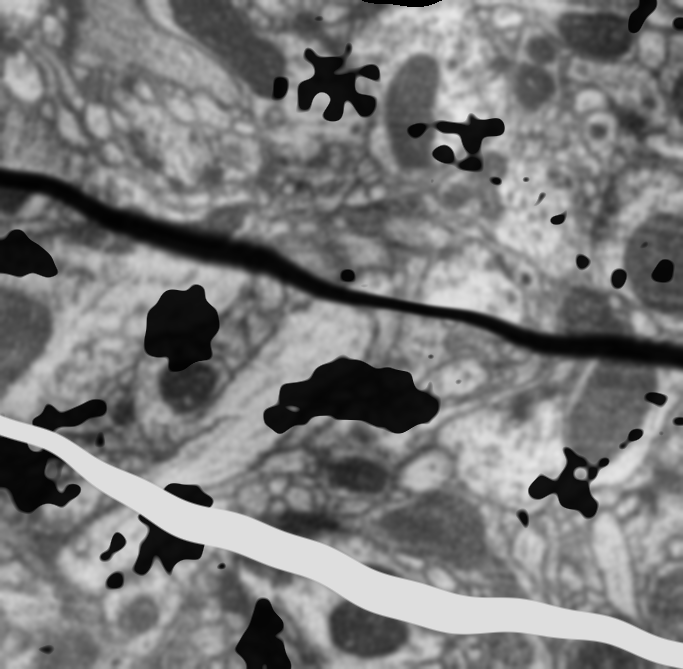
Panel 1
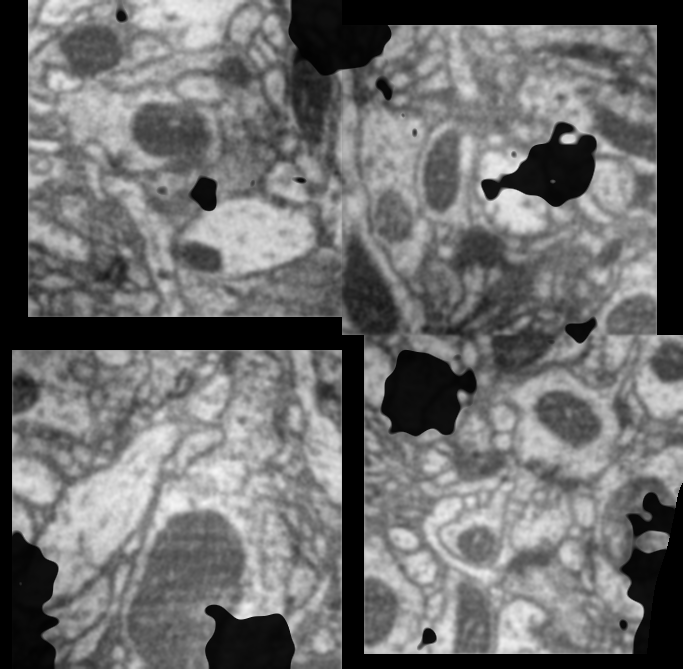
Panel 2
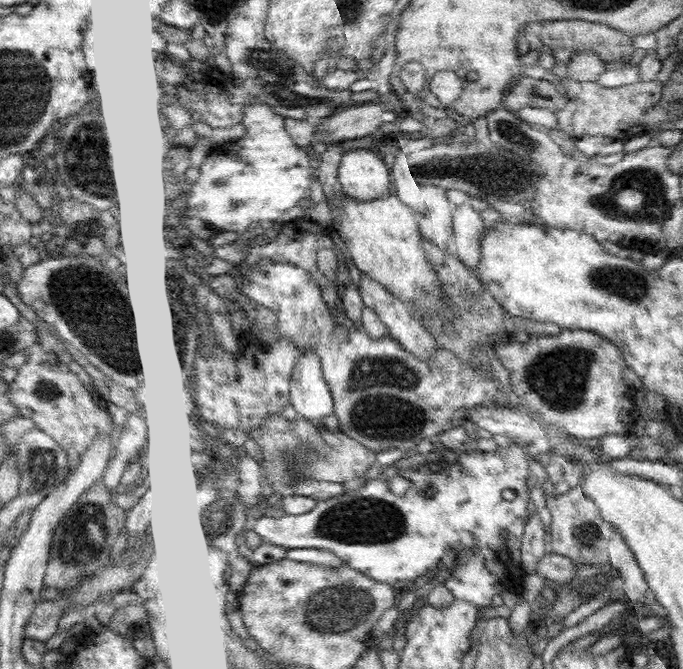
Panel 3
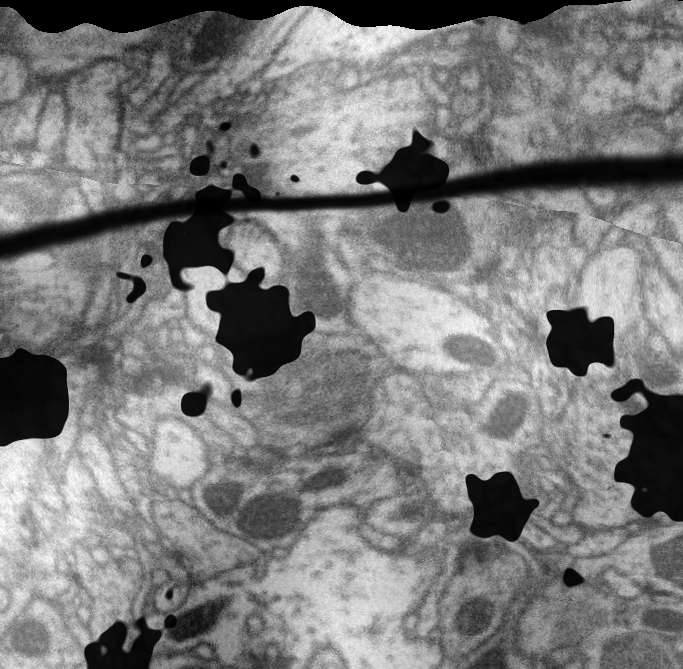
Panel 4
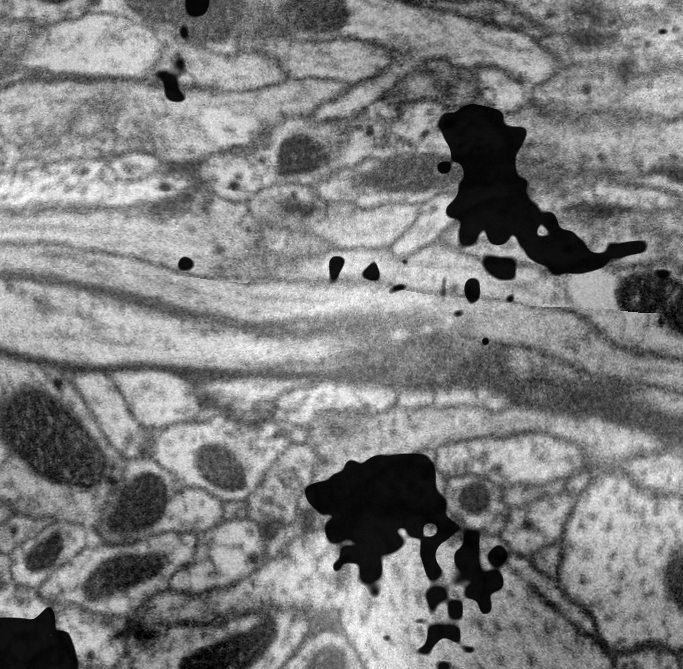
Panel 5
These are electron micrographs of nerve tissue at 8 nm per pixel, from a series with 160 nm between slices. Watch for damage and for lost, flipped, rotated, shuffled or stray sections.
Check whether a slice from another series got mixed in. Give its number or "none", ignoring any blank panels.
5

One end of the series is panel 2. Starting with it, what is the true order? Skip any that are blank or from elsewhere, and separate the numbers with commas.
2, 4, 3, 1

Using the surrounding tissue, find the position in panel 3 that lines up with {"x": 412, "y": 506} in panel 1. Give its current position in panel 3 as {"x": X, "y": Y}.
{"x": 335, "y": 444}

